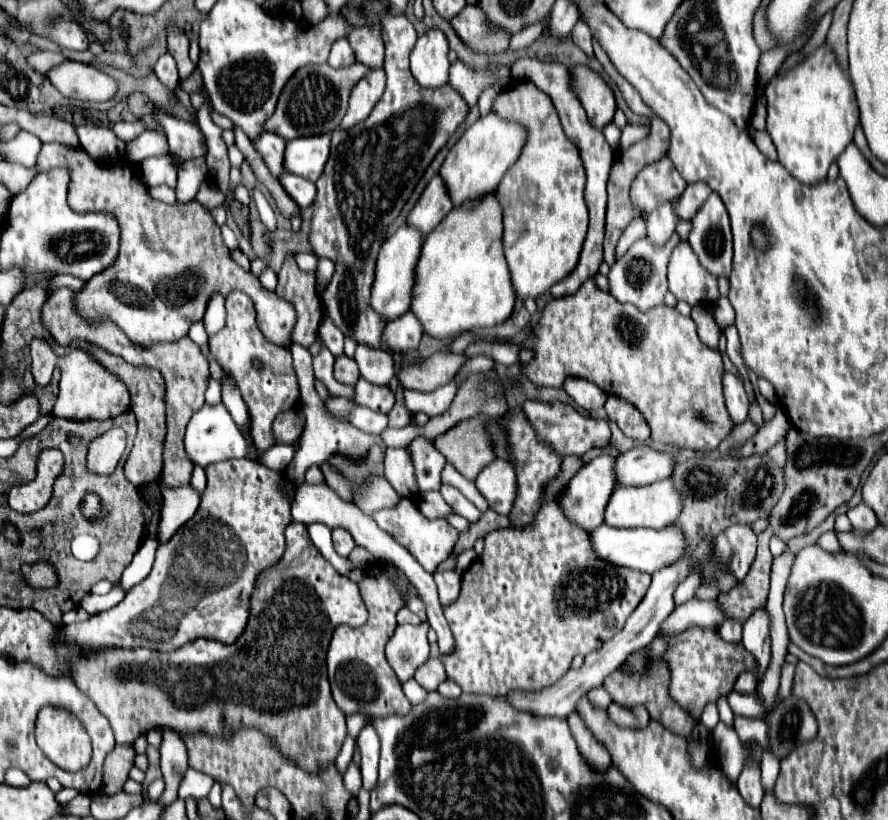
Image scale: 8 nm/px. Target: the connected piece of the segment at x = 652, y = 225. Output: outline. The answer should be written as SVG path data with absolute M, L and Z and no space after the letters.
M665 203L657 207L647 217L647 237L653 245L665 245L665 241L673 235L679 217L673 213L673 203Z

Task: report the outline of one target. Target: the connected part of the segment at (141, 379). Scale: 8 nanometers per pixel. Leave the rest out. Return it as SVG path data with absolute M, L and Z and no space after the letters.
M103 349L103 367L107 367L113 375L117 375L119 379L127 383L129 393L131 393L131 409L135 417L139 417L139 431L137 431L131 455L125 463L125 477L129 481L157 481L161 475L161 467L163 467L163 441L165 441L165 403L163 403L165 383L163 383L163 377L153 367L129 365L121 361L121 357L111 355L105 349Z

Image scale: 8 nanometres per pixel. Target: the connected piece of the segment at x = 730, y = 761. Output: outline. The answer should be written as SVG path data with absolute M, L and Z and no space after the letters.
M717 723L717 727L713 729L713 737L717 741L719 747L719 757L721 757L721 767L725 771L725 775L729 777L729 781L735 781L741 773L743 761L749 755L755 753L757 761L761 761L761 747L757 743L749 743L749 749L741 743L741 739L737 737L737 733L733 731L733 727L727 727L725 723Z

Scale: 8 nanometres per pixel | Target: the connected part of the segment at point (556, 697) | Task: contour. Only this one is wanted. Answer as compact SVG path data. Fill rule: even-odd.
M683 559L679 563L673 563L665 569L659 569L657 573L653 573L653 583L649 587L649 591L645 593L643 601L639 603L639 607L631 613L631 617L627 619L623 631L619 631L611 641L607 641L599 651L593 651L585 657L585 663L581 669L569 669L559 681L557 685L551 685L549 689L541 689L541 693L509 693L507 701L509 705L513 705L513 709L519 709L523 713L533 713L535 717L561 717L567 719L569 713L575 709L575 703L581 699L583 691L589 691L597 685L603 683L603 679L607 675L611 675L621 663L627 661L629 655L633 655L635 651L639 651L641 647L649 645L655 637L657 631L661 627L661 623L671 615L671 611L675 609L673 603L673 593L677 589L677 585L687 577L691 569L691 559Z

